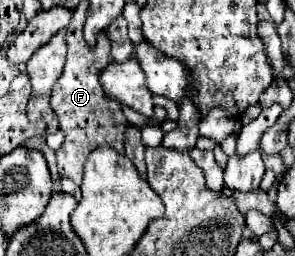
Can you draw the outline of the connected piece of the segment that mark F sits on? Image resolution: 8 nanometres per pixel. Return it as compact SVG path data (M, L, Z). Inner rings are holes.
M69 27L64 39L68 43L68 59L64 65L64 73L52 89L50 99L52 111L58 117L60 131L66 137L62 147L56 151L56 163L60 177L68 177L76 185L80 185L86 157L100 145L108 145L118 153L124 153L124 131L132 123L126 119L122 107L112 101L100 87L100 71L104 71L104 67L110 63L110 41L106 33L98 35L98 43L94 49L86 45L82 30Z

